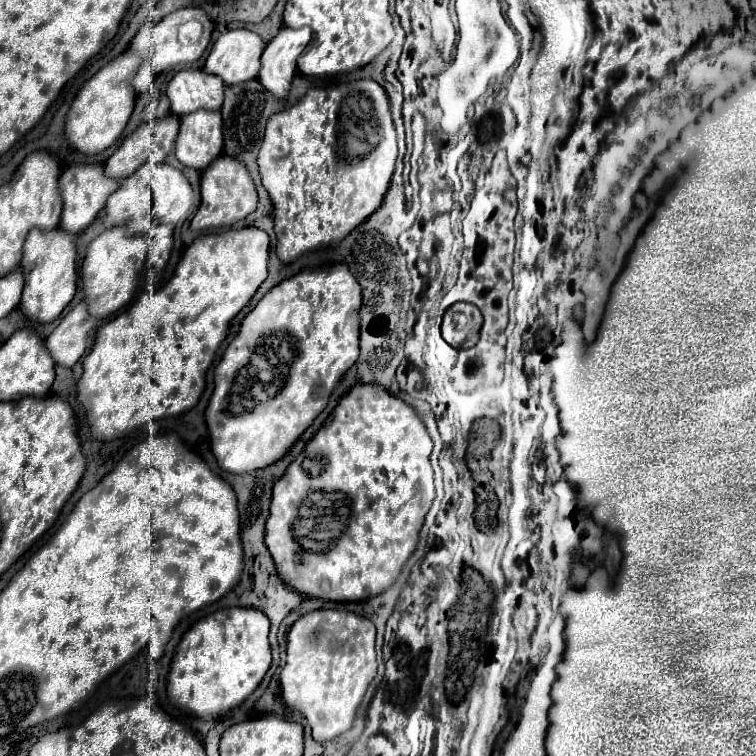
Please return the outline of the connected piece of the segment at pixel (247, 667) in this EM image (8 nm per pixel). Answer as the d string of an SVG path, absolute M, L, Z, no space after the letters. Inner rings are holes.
M253 607L219 609L197 621L183 635L171 663L171 673L167 677L167 695L173 705L189 709L199 719L221 717L227 711L241 705L257 689L269 667L271 667L271 645L269 645L267 615Z

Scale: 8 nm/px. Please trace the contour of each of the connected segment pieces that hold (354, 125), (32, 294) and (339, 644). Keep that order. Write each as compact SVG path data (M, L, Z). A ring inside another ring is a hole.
M373 79L339 83L325 89L313 87L293 107L275 113L267 121L257 163L261 181L273 201L279 259L291 263L301 253L319 245L343 241L381 205L395 169L395 159L397 135L391 121L389 97Z
M31 229L23 247L23 259L21 259L21 269L25 273L25 289L21 297L21 311L39 323L49 323L61 315L61 311L71 303L77 291L77 235L73 233L63 233L61 229L53 231L41 231L41 229Z
M319 609L303 615L287 635L287 663L281 671L283 701L305 715L315 741L329 741L353 727L355 713L377 675L375 625L349 611Z

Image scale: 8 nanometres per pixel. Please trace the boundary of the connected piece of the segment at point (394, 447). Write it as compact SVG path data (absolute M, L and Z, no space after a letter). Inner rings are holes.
M355 385L333 409L329 421L317 431L317 435L307 443L303 453L295 457L295 461L287 467L285 475L275 481L273 485L273 501L271 501L271 515L265 525L265 545L269 547L269 553L273 555L277 575L281 581L295 589L301 595L307 597L319 597L325 601L365 601L371 597L377 597L383 593L387 587L393 585L397 575L401 573L401 567L405 561L411 557L411 553L417 547L419 541L419 531L423 527L423 519L433 503L435 497L435 487L433 487L433 469L429 463L429 455L433 451L433 441L423 425L423 421L417 417L417 413L403 403L401 399L389 395L383 387L379 385Z

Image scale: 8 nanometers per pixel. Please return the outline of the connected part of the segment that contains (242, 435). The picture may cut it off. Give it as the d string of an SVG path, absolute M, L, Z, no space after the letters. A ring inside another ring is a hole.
M345 263L301 271L275 285L243 319L239 335L215 367L215 391L205 411L217 463L229 473L249 473L279 461L325 409L333 387L359 357L361 287Z

